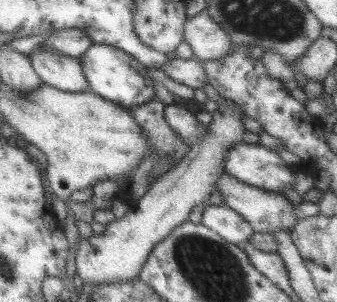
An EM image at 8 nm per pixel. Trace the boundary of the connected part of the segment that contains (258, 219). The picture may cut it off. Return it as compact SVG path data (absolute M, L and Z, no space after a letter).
M221 174L216 180L214 191L221 195L221 201L225 206L239 213L249 223L254 232L289 231L289 229L295 226L295 222L297 222L295 206L291 205L283 196L243 184L230 175Z

